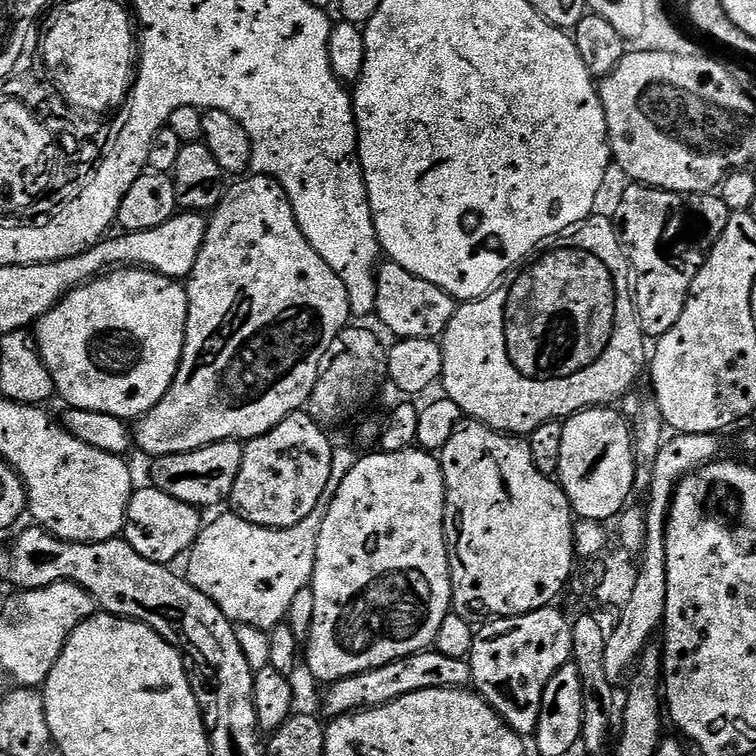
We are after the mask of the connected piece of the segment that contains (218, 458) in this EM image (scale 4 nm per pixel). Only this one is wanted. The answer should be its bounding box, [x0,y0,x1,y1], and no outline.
[151,440,244,510]

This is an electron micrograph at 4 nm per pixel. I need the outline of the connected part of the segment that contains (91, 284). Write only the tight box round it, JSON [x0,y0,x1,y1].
[34,268,188,422]

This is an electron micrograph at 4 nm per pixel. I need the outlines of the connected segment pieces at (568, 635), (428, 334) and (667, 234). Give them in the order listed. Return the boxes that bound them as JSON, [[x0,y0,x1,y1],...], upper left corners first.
[[467,606,572,738],[375,262,458,340],[615,182,705,338]]

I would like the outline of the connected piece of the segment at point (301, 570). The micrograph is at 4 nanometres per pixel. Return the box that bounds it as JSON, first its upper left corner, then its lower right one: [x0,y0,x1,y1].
[186,447,358,630]

